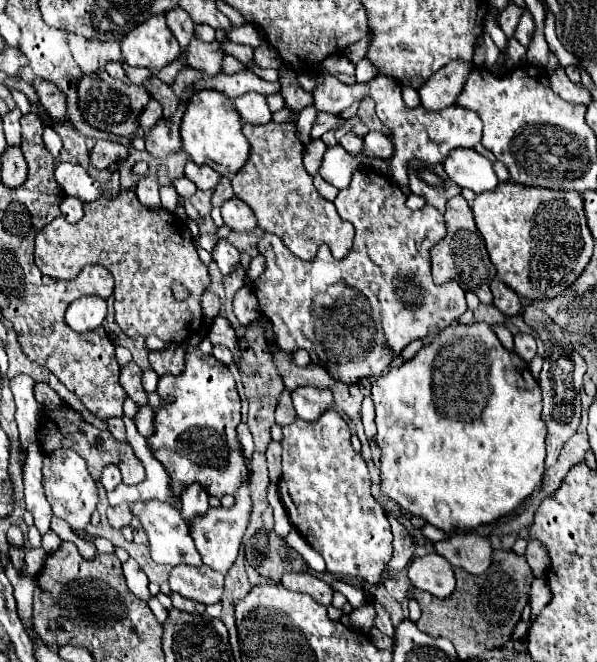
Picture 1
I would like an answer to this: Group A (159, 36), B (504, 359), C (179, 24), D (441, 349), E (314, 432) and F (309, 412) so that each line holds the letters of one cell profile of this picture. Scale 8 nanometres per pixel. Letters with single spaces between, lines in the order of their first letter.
A
B D
C
E
F

